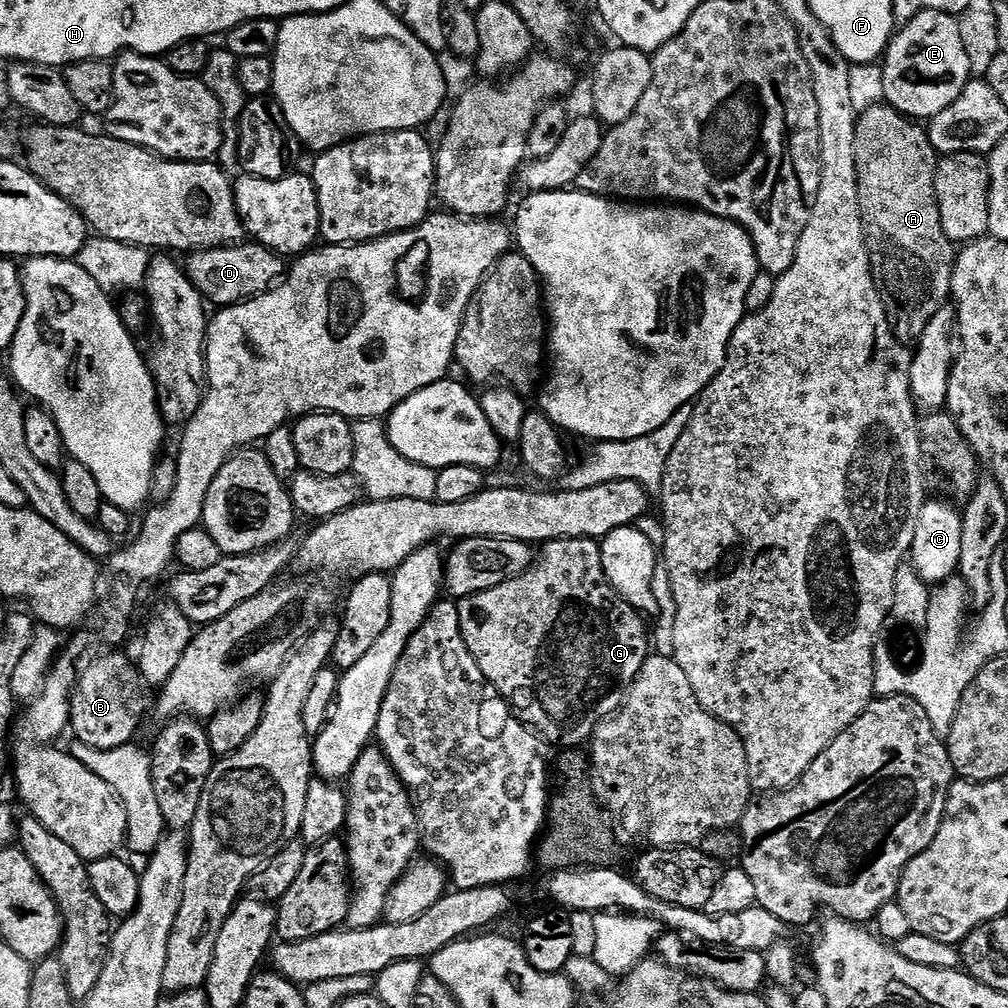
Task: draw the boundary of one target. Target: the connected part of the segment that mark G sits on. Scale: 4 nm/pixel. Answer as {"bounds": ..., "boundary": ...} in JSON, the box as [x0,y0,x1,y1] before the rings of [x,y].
{"bounds":[458,538,650,750],"boundary":[[[566,538],[565,540],[548,540],[539,549],[538,555],[535,557],[534,563],[531,568],[522,573],[518,578],[510,578],[506,582],[502,582],[502,586],[494,586],[490,590],[482,590],[478,594],[473,596],[463,597],[459,601],[458,607],[460,609],[460,629],[462,630],[462,638],[466,642],[466,646],[470,650],[470,654],[474,658],[474,662],[478,662],[478,670],[482,670],[482,674],[485,676],[492,686],[498,690],[498,694],[504,697],[504,701],[508,703],[508,707],[512,709],[512,715],[515,719],[519,720],[521,724],[525,724],[528,728],[531,728],[536,733],[537,737],[543,738],[548,741],[549,745],[559,747],[564,750],[576,750],[581,746],[587,745],[591,741],[592,733],[596,731],[597,726],[602,723],[603,720],[607,720],[610,716],[615,716],[619,712],[620,708],[624,704],[624,697],[628,694],[628,687],[634,682],[634,678],[638,678],[638,674],[642,670],[642,666],[648,661],[650,655],[650,628],[643,624],[645,621],[641,619],[638,613],[635,612],[623,598],[620,597],[616,591],[609,586],[608,579],[606,578],[606,570],[602,570],[602,554],[600,553],[600,545],[597,541],[587,540],[586,538]]]}

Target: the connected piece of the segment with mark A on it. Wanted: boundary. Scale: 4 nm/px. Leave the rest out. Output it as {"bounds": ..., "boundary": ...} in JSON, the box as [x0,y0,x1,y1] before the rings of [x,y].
{"bounds":[856,102,957,344],"boundary":[[[881,102],[861,111],[856,118],[856,169],[862,226],[870,254],[872,277],[880,291],[892,333],[899,344],[919,344],[930,318],[949,303],[952,294],[952,271],[956,265],[957,245],[946,238],[936,201],[936,165],[938,153],[927,131],[917,121],[903,116],[897,108]]]}

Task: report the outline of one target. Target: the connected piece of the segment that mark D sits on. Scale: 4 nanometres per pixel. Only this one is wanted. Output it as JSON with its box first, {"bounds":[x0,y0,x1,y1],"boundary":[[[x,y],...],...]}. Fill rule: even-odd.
{"bounds":[186,242,286,306],"boundary":[[[241,242],[191,253],[186,260],[186,271],[192,285],[203,294],[209,305],[227,306],[250,300],[268,291],[285,275],[286,264],[275,252],[260,244]]]}

